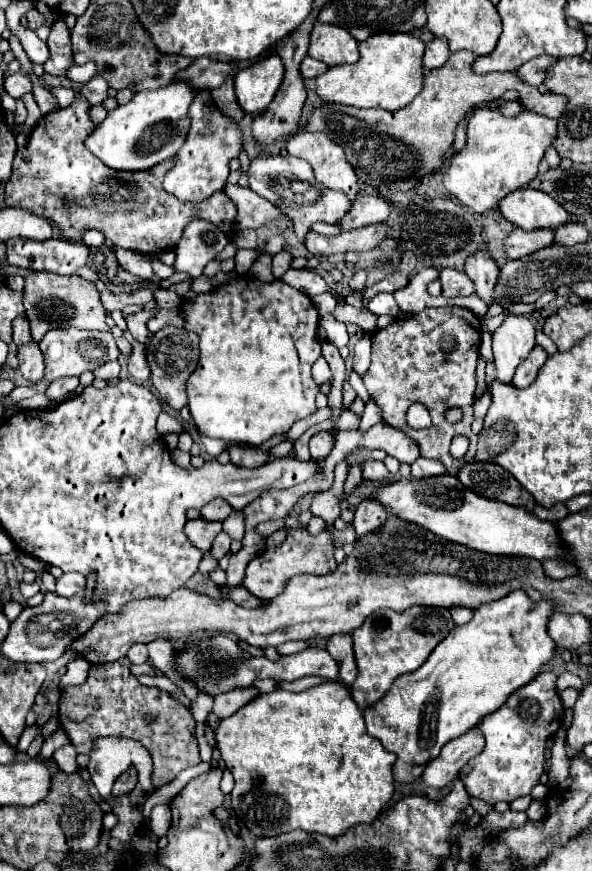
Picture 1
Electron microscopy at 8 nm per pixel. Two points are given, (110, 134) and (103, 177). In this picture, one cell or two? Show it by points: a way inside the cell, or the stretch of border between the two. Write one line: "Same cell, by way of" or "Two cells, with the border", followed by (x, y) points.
Two cells, with the border (95, 125), (90, 135), (85, 139), (85, 147), (112, 170), (139, 172), (149, 170), (160, 162), (174, 158)

